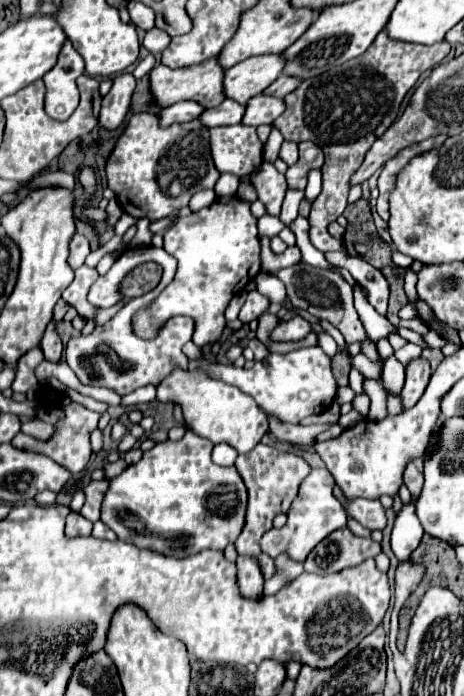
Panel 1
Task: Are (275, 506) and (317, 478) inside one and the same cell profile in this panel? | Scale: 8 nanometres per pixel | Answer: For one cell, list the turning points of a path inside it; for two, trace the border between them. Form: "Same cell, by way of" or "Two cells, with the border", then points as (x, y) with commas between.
Two cells, with the border (286, 512), (288, 512), (294, 497), (298, 494), (301, 482), (308, 476), (311, 468)

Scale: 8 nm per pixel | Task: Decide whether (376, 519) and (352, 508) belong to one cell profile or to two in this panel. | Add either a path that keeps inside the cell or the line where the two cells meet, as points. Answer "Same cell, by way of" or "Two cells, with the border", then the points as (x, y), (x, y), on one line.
Same cell, by way of (371, 517)

